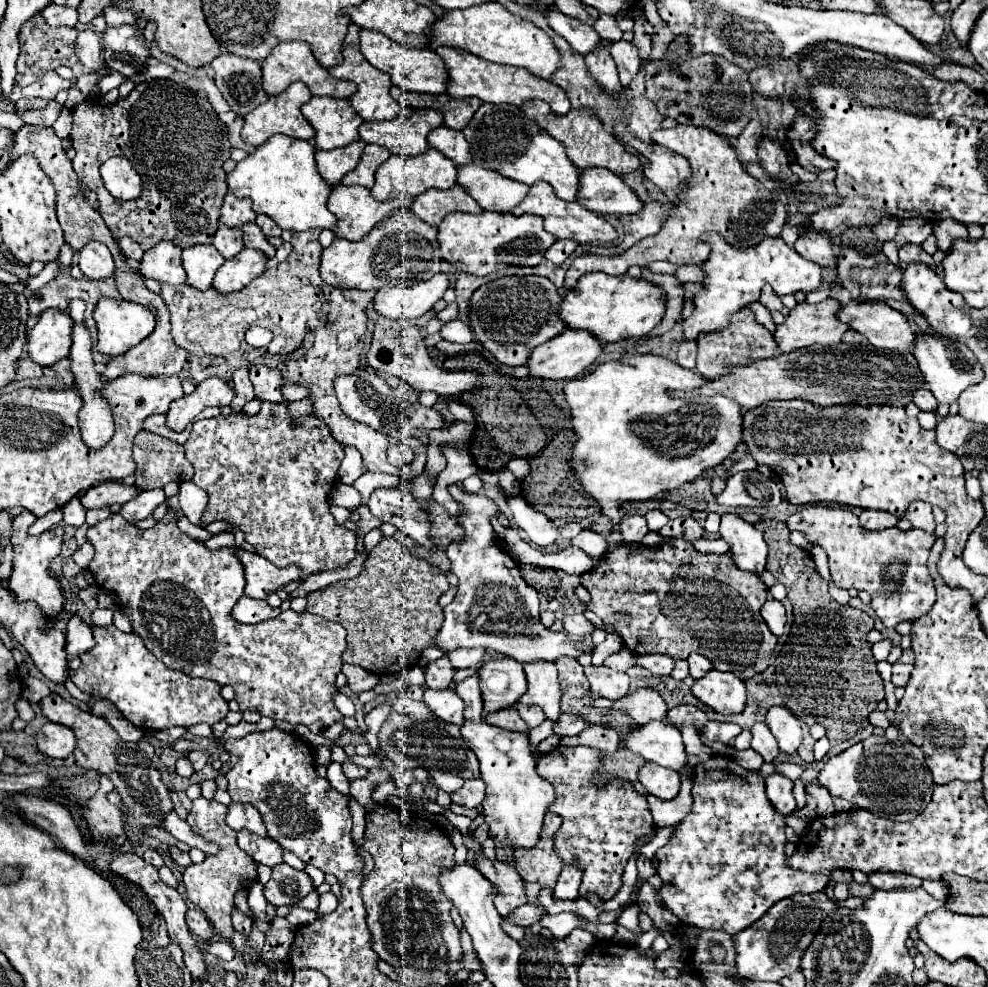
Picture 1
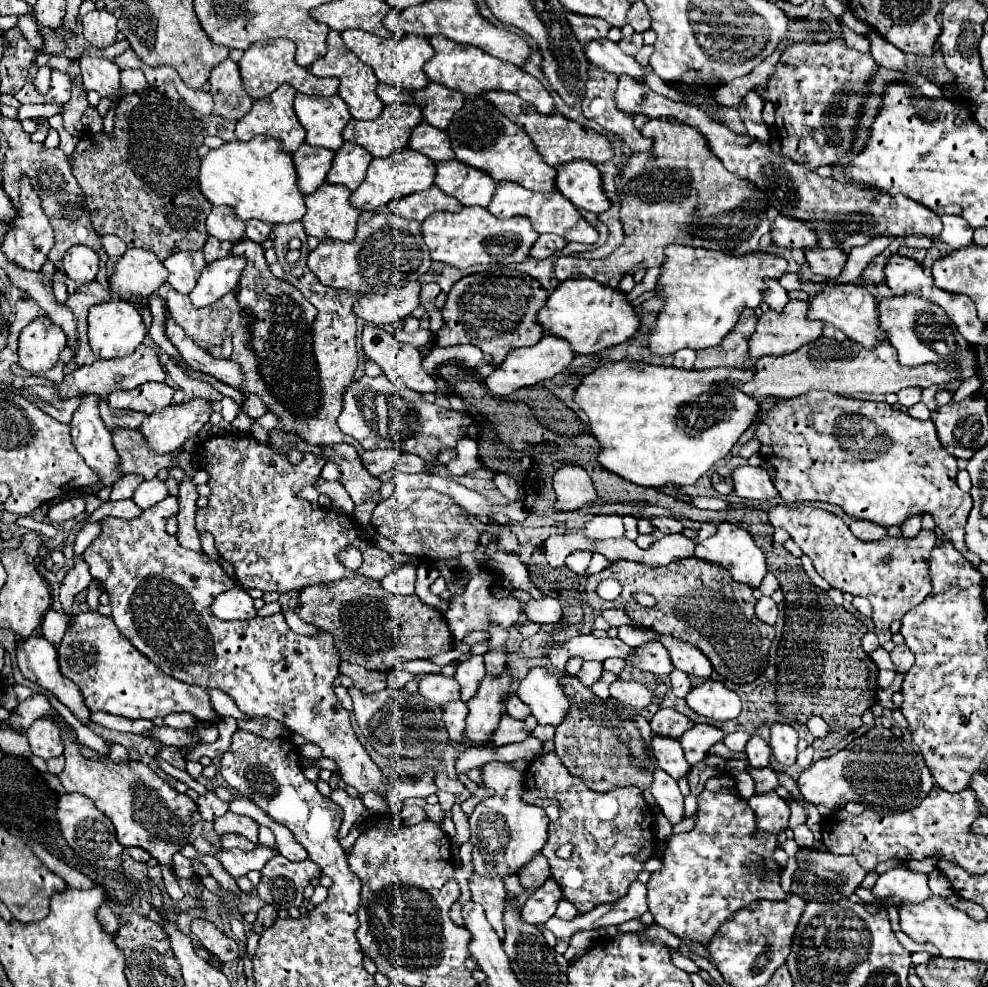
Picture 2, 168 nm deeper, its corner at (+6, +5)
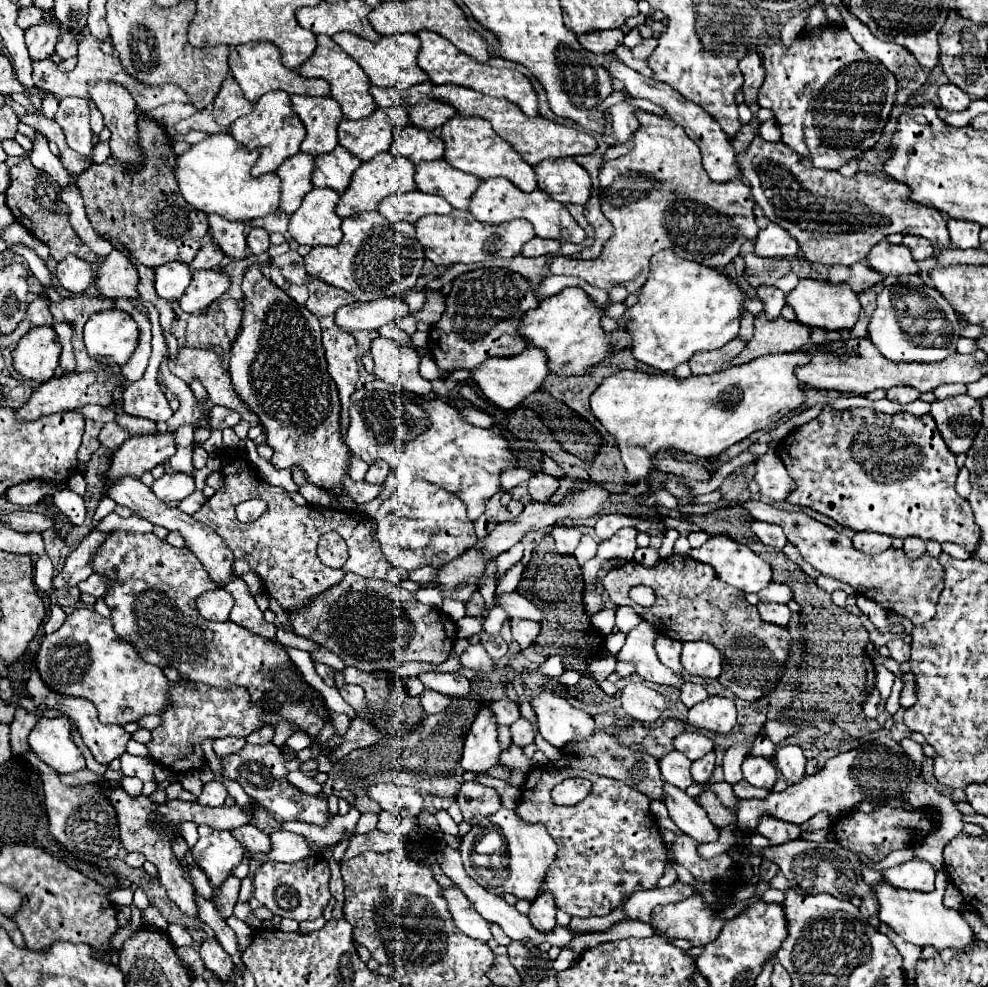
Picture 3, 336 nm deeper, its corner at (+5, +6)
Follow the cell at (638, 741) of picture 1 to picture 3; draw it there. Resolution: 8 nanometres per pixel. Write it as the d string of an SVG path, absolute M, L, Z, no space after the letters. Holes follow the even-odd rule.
M671 751L667 757L663 757L663 761L659 761L663 779L681 791L685 791L695 783L689 773L689 767L691 767L691 761L687 761L687 757L683 757L683 753L679 751Z

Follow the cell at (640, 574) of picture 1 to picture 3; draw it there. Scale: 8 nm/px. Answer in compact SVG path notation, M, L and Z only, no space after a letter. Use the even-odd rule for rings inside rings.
M675 557L675 561L659 561L655 567L643 567L639 563L627 561L609 571L603 579L603 589L613 603L633 605L633 609L651 625L655 625L659 635L671 637L675 641L709 641L723 655L723 673L719 683L733 691L735 697L745 701L763 699L769 691L777 687L785 673L787 655L791 649L791 635L785 627L765 623L755 605L749 605L739 593L723 585L715 577L711 565L691 561L685 557ZM635 585L647 585L655 591L655 605L645 609L629 599L629 589Z

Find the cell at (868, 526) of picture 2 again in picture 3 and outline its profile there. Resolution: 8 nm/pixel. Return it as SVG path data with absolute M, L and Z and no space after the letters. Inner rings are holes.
M853 533L853 547L863 553L881 553L891 547L891 537L881 533Z

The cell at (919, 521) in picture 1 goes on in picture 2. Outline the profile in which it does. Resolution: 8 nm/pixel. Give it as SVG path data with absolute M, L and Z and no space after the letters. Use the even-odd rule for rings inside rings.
M912 514L912 516L906 518L906 522L900 526L902 528L902 536L914 536L914 534L918 534L918 530L920 530L920 516L922 514Z

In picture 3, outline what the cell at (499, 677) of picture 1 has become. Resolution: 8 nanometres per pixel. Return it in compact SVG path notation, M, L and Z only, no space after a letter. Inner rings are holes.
M487 705L477 713L477 719L471 725L471 731L465 737L461 767L471 773L491 771L499 763L499 741L497 741L497 725Z

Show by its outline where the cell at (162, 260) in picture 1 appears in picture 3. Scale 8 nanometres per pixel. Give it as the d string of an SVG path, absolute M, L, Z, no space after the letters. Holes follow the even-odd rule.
M111 251L101 261L95 275L95 285L99 295L107 299L119 299L119 297L135 299L137 281L139 281L139 275L135 275L135 267L119 251Z

